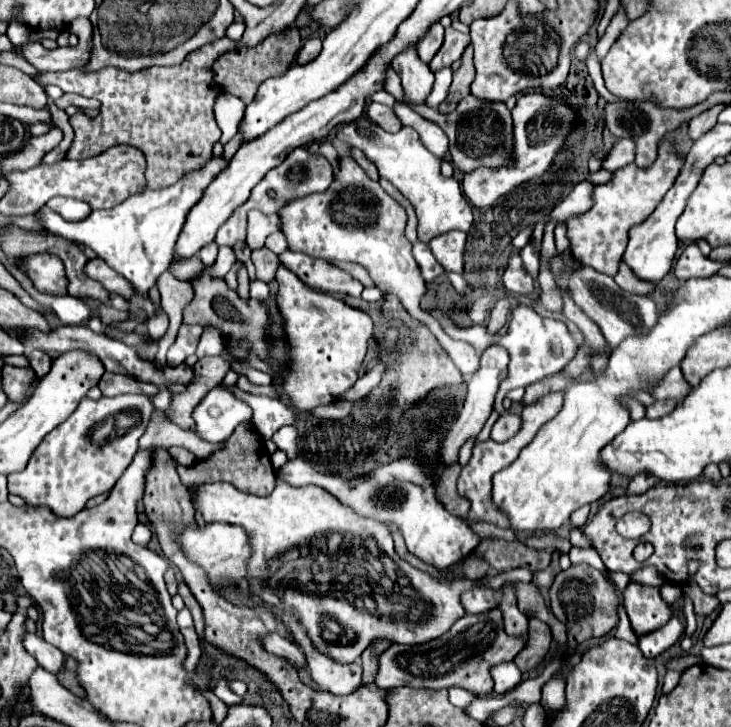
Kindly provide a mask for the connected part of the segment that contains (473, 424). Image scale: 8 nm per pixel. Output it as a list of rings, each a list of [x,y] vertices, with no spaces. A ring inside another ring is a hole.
[[[492,345],[482,353],[482,357],[480,357],[480,369],[478,369],[476,375],[468,381],[468,395],[466,395],[466,401],[464,401],[464,407],[462,407],[462,411],[460,411],[456,423],[452,425],[452,429],[448,431],[448,435],[442,439],[442,443],[440,443],[440,447],[438,447],[440,463],[442,463],[444,467],[456,465],[456,463],[458,463],[458,451],[460,451],[460,447],[462,447],[468,439],[476,437],[476,435],[482,431],[486,419],[488,419],[490,413],[492,413],[492,403],[494,403],[496,391],[498,391],[498,387],[500,387],[500,375],[502,375],[502,371],[508,369],[508,363],[510,363],[509,353],[500,345]]]

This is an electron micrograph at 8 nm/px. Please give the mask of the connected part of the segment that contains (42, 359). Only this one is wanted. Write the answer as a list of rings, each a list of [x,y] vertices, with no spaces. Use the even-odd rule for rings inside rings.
[[[32,351],[30,355],[26,355],[26,359],[30,361],[30,367],[36,371],[38,377],[42,377],[44,373],[50,371],[52,359],[50,359],[50,355],[46,355],[44,351]]]

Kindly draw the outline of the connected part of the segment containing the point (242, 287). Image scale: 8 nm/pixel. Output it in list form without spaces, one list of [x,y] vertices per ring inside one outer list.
[[[240,269],[240,271],[238,271],[238,289],[236,289],[238,297],[250,299],[250,295],[248,295],[248,285],[250,285],[250,281],[248,281],[248,275],[246,275],[246,269]]]

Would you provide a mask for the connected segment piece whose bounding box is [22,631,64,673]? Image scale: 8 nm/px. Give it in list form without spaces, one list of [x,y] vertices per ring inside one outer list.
[[[24,631],[22,643],[24,643],[24,649],[38,661],[40,667],[44,667],[50,673],[62,671],[64,653],[58,647],[46,643],[44,637],[40,637],[40,635],[32,633],[32,631]]]

